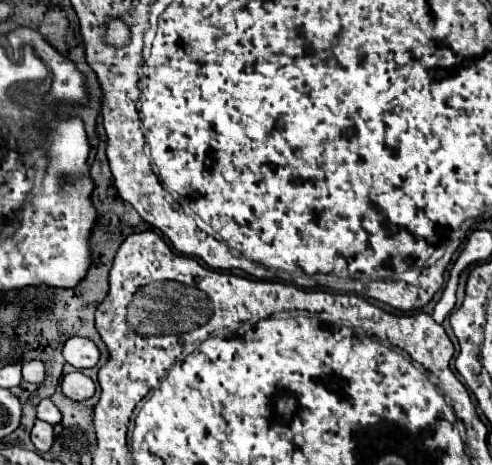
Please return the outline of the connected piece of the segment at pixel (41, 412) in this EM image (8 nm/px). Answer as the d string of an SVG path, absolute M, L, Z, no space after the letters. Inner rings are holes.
M41 399L35 411L37 411L37 417L39 417L39 419L43 419L43 421L47 421L47 423L51 423L51 425L55 425L55 423L61 421L61 413L59 413L59 409L53 405L51 399Z

